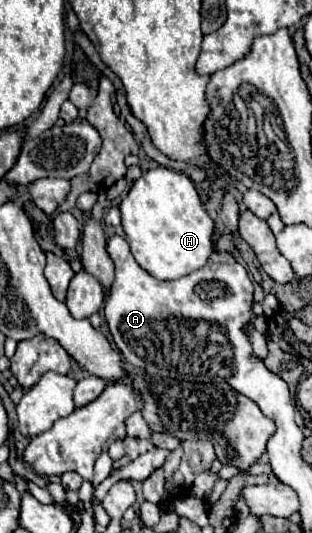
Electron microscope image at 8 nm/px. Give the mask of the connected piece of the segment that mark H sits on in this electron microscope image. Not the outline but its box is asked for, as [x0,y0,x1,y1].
[120,167,214,281]

